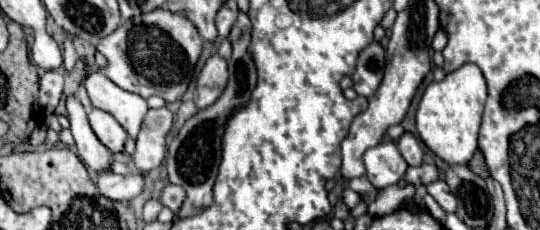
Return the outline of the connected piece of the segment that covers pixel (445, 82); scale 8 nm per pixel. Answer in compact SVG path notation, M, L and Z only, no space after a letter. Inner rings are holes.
M464 63L456 71L448 73L442 81L432 81L426 87L416 111L420 139L448 165L468 163L478 147L478 129L486 97L486 79L482 75L482 69L474 63Z

